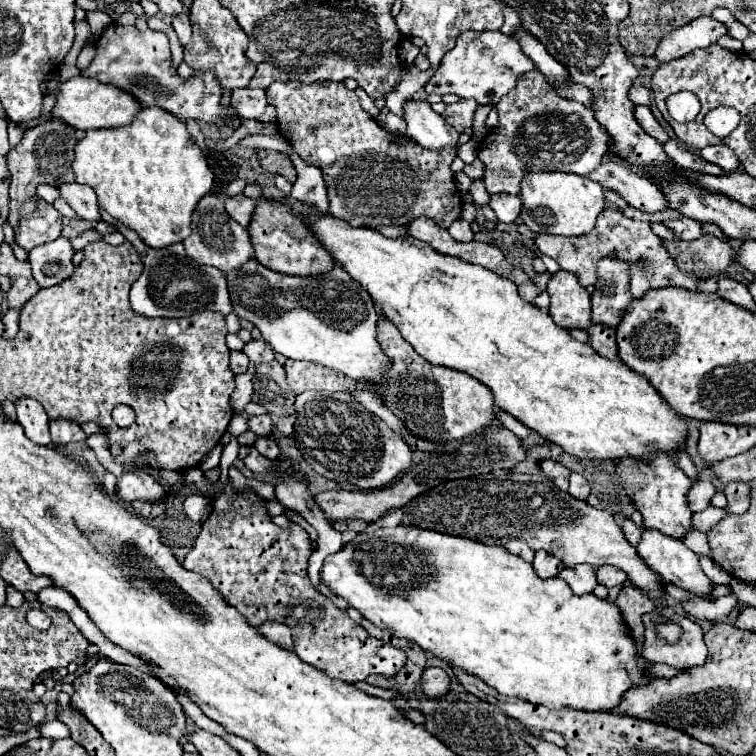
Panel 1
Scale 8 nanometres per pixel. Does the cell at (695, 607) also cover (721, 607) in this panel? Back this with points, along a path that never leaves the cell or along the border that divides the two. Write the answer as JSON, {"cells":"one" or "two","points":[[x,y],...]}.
{"cells":"one","points":[[708,609]]}

